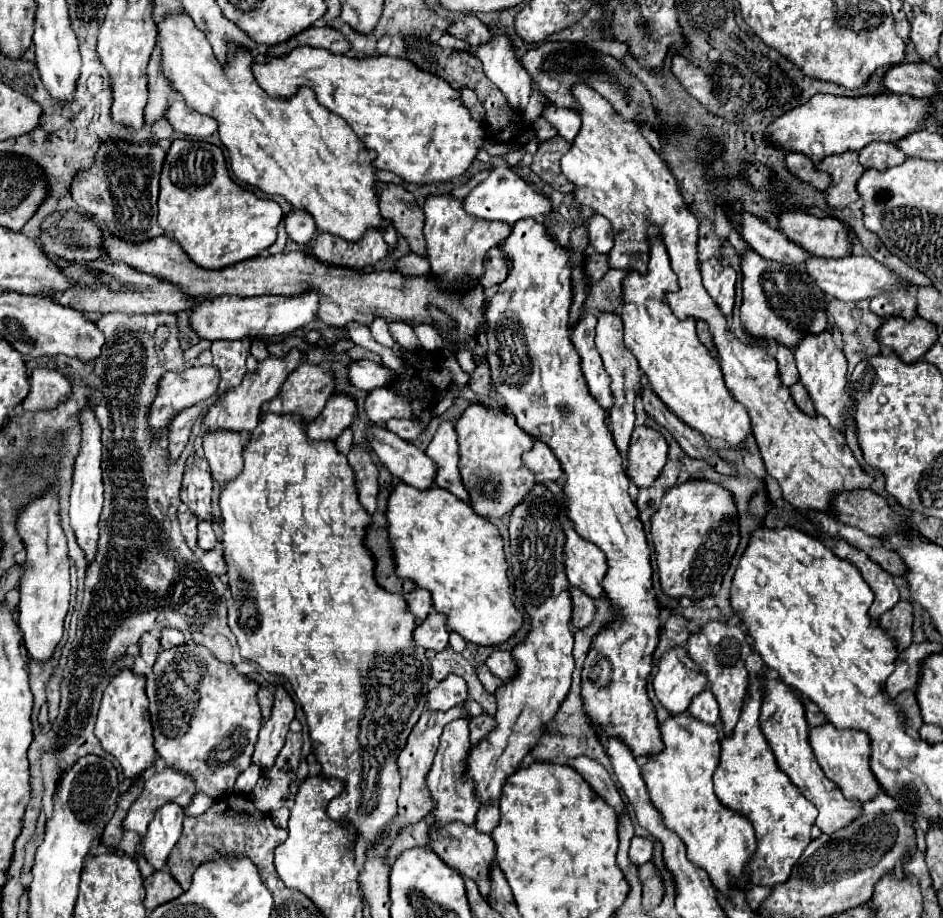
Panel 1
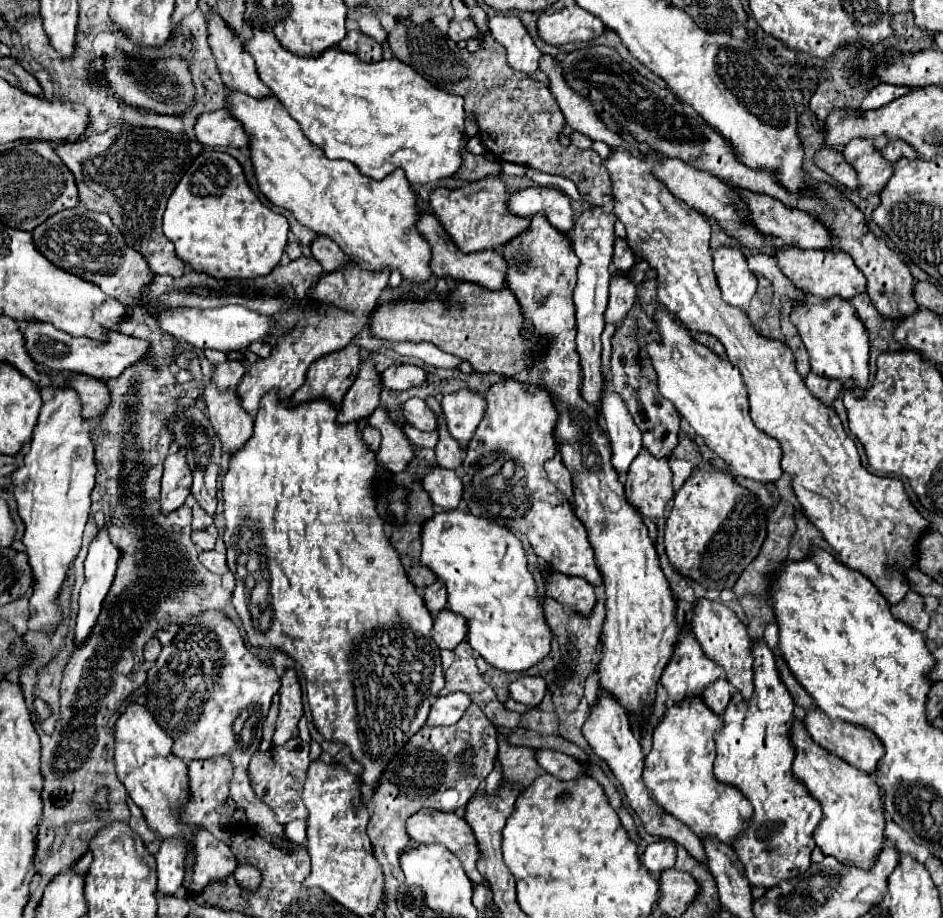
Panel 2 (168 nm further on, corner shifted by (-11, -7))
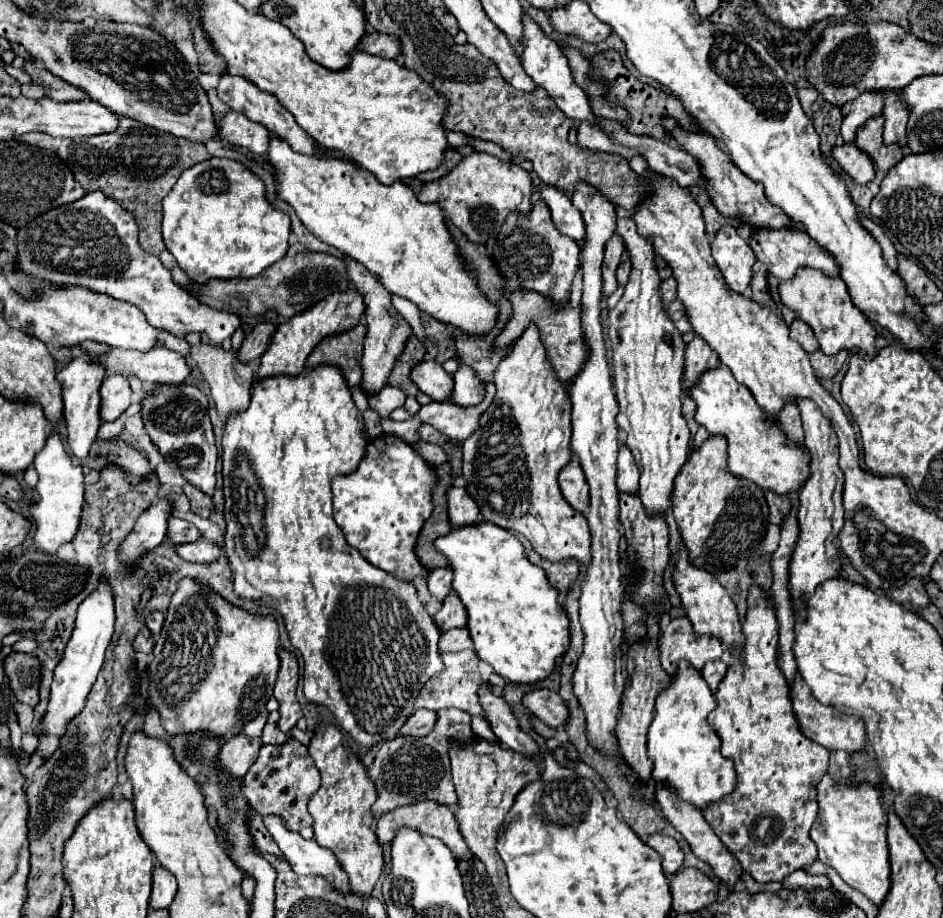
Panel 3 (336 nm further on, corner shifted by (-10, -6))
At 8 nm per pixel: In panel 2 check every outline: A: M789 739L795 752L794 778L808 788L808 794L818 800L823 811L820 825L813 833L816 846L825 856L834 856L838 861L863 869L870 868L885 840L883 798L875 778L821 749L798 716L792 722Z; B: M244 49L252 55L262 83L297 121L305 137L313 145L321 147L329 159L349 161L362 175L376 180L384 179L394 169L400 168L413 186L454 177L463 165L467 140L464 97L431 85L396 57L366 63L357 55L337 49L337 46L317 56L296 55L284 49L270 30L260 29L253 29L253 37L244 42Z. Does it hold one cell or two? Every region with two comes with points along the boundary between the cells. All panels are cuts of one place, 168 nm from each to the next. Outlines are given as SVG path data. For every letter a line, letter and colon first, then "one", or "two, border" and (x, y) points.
A: one
B: one

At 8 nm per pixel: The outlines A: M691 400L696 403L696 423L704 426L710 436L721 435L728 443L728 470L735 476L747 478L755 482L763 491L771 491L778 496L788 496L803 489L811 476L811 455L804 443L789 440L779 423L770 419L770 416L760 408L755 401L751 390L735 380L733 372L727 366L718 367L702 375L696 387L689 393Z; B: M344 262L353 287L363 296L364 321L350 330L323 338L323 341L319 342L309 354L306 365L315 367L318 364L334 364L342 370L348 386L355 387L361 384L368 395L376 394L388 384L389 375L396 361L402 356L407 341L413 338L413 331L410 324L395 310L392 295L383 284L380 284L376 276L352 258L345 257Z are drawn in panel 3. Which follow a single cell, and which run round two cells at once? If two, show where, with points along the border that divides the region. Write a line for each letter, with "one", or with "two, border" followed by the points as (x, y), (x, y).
A: one
B: two, border (364, 321), (366, 331), (360, 359), (362, 371), (360, 383)

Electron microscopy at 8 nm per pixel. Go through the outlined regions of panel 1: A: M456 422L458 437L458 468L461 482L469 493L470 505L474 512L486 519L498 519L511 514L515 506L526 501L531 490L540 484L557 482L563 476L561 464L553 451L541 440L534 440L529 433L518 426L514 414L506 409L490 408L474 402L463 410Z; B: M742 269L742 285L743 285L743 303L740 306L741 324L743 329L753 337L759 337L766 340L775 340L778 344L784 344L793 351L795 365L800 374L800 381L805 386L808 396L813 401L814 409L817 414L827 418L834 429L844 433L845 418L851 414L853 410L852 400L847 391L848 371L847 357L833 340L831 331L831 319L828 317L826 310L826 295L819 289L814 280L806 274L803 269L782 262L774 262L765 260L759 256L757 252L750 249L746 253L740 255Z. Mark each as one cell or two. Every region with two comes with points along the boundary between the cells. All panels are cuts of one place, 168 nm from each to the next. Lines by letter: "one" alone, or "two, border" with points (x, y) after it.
A: two, border (534, 440), (532, 447), (521, 458), (541, 483)
B: two, border (830, 329), (825, 328), (814, 334), (807, 333), (795, 345), (793, 351)

